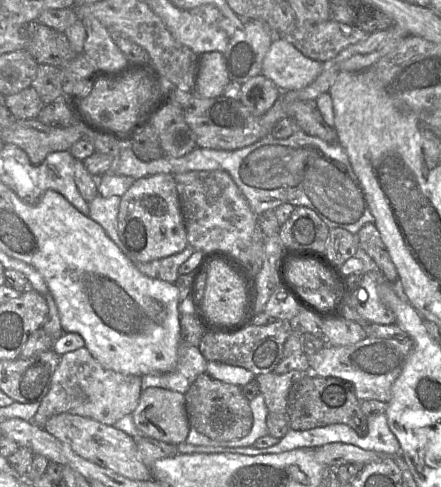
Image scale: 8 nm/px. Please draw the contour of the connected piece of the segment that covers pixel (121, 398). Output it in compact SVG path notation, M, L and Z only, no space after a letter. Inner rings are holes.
M82 347L60 357L50 390L41 401L33 423L44 429L51 417L70 413L113 426L119 419L133 413L138 406L141 392L141 376L107 370L86 347Z

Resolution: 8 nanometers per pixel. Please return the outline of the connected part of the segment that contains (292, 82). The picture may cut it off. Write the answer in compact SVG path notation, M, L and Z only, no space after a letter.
M274 37L263 60L261 75L270 79L281 91L295 91L311 84L321 73L323 63L304 56L282 37Z

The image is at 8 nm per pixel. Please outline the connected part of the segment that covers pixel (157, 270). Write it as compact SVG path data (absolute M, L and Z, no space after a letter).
M188 244L188 246L182 252L165 258L147 263L139 261L132 262L140 272L150 278L175 283L179 276L179 267L186 262L195 251L196 249L192 245Z

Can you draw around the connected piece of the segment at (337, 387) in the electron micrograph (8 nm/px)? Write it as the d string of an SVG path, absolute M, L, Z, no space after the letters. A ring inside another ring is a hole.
M308 374L292 385L287 397L287 420L291 430L304 431L332 424L345 424L357 433L365 435L367 416L360 407L351 383L336 377Z

